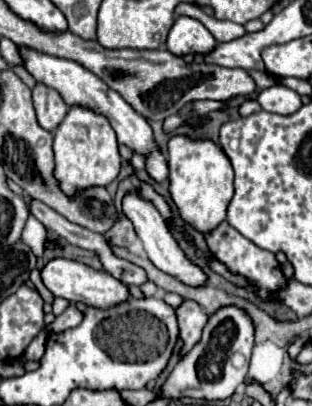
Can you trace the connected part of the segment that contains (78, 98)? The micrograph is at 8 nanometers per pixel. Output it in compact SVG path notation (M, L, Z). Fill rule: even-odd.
M20 46L18 48L20 52L20 58L26 66L26 70L42 84L54 88L60 92L60 96L64 98L64 102L68 106L88 106L104 116L108 116L116 136L118 136L118 142L120 144L126 144L132 152L136 154L142 154L146 156L146 172L150 174L152 180L156 182L164 182L168 180L168 160L162 152L162 148L158 146L156 138L154 138L154 132L148 124L148 120L144 116L140 116L116 90L112 90L102 78L98 78L96 74L92 74L90 70L86 70L82 64L74 62L74 60L64 60L64 58L58 58L58 56L50 56L50 54L42 54L38 50L32 50L32 48L26 48L26 46Z

